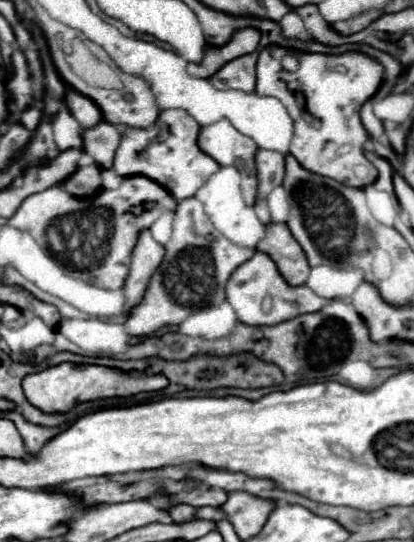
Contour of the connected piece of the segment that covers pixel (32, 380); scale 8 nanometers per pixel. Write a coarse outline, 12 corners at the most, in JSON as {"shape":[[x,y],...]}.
{"shape":[[61,363],[23,379],[43,413],[169,385],[109,367]]}

